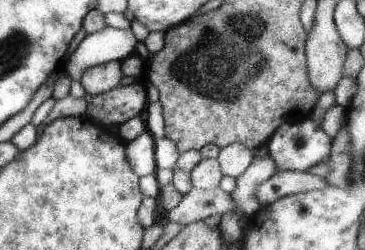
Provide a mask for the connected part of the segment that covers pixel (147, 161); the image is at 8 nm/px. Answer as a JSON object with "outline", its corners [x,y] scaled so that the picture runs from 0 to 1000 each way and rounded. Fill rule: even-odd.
{"outline":[[[400,524],[345,576],[351,648],[375,704],[392,708],[430,688],[422,560],[422,548]]]}

